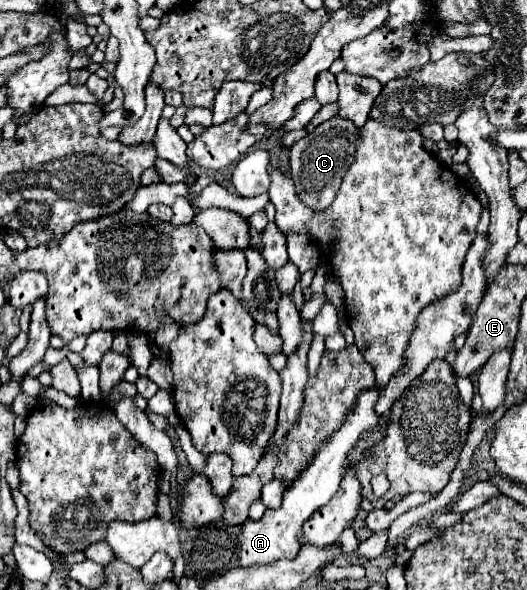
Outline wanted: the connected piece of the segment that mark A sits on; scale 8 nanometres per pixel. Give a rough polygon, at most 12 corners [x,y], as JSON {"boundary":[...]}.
{"boundary":[[364,390],[336,434],[284,492],[246,520],[238,566],[292,560],[300,528],[340,486],[348,452],[378,426]]}

